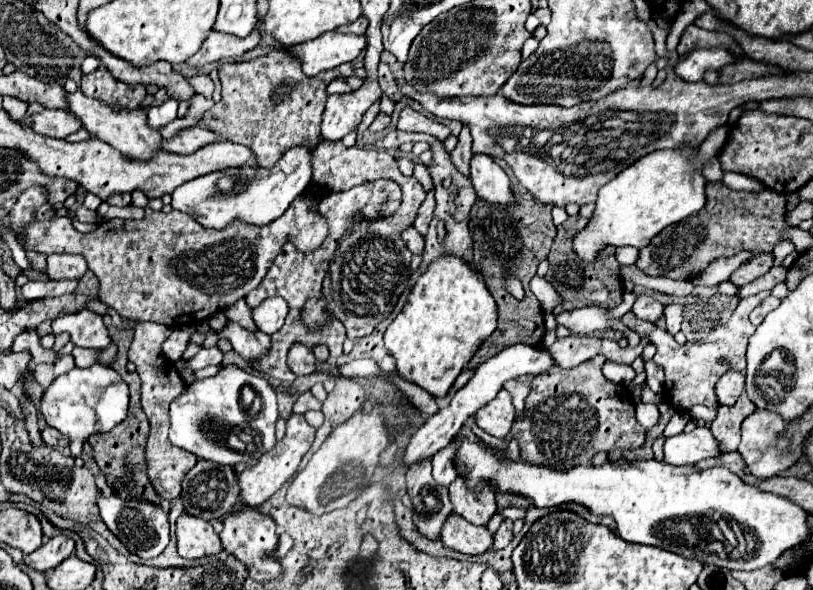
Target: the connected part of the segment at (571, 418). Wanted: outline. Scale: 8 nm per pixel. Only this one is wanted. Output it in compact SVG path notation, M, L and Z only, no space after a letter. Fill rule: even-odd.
M602 354L582 362L576 368L560 368L554 366L550 372L542 372L534 376L532 380L532 392L530 382L518 382L508 380L502 388L510 392L516 418L518 412L522 416L512 426L510 434L520 444L520 458L536 464L544 464L556 470L568 470L574 466L588 466L590 460L582 456L586 448L592 446L596 452L608 452L612 448L622 450L634 450L644 444L646 430L638 424L634 416L634 402L630 398L630 392L624 386L608 382L600 370L606 358Z

